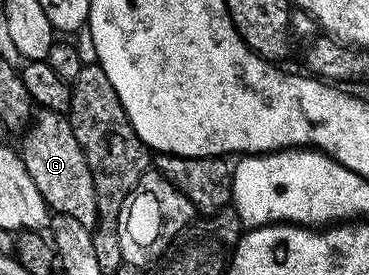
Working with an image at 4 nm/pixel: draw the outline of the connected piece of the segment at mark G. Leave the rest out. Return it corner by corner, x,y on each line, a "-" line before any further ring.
37,109
30,124
21,135
20,153
24,168
28,168
28,176
32,176
32,184
40,188
40,196
54,214
72,216
79,224
94,227
98,223
96,212
96,184
92,184
92,172
88,168
88,160
84,160
84,152
80,144
76,144
76,132
72,132
72,124
66,114
57,114
51,110

